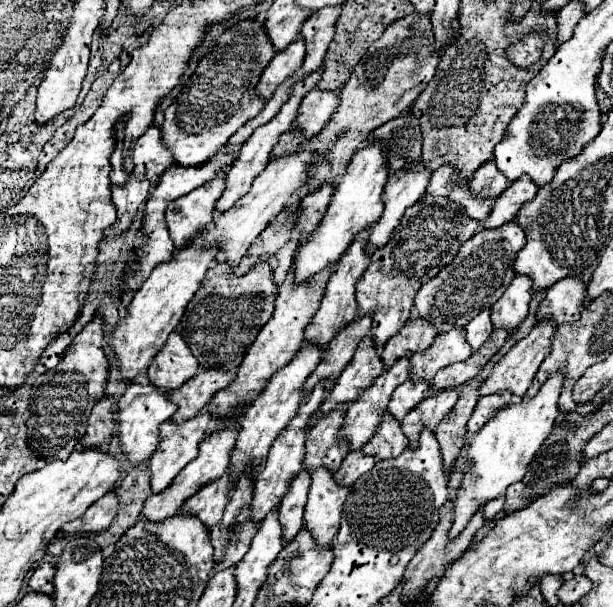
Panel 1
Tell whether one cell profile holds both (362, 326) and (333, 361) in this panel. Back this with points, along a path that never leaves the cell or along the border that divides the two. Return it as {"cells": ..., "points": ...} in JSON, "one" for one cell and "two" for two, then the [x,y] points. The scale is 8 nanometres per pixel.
{"cells":"one","points":[[351,345]]}

